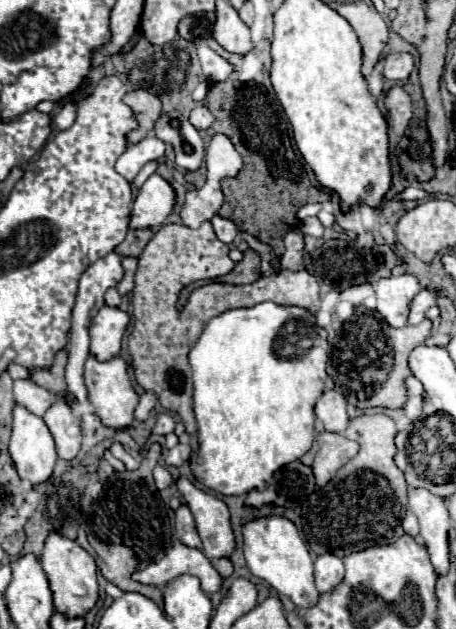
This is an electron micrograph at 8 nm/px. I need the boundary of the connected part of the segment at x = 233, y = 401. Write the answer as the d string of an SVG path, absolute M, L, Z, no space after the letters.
M261 302L253 308L237 308L237 310L227 310L219 316L215 316L213 320L209 320L209 324L205 326L201 338L197 340L195 348L189 352L189 362L191 362L191 370L193 370L193 384L195 384L195 396L193 396L193 408L195 408L195 418L199 424L199 452L197 452L197 464L193 464L193 476L207 488L225 494L225 496L243 496L249 490L257 488L259 484L263 484L265 480L269 480L273 476L275 470L279 470L281 466L299 460L313 444L313 434L315 434L315 414L313 414L313 406L319 400L319 396L323 394L323 386L327 380L327 332L319 326L315 326L315 316L309 314L303 308L297 306L277 306L273 302Z

